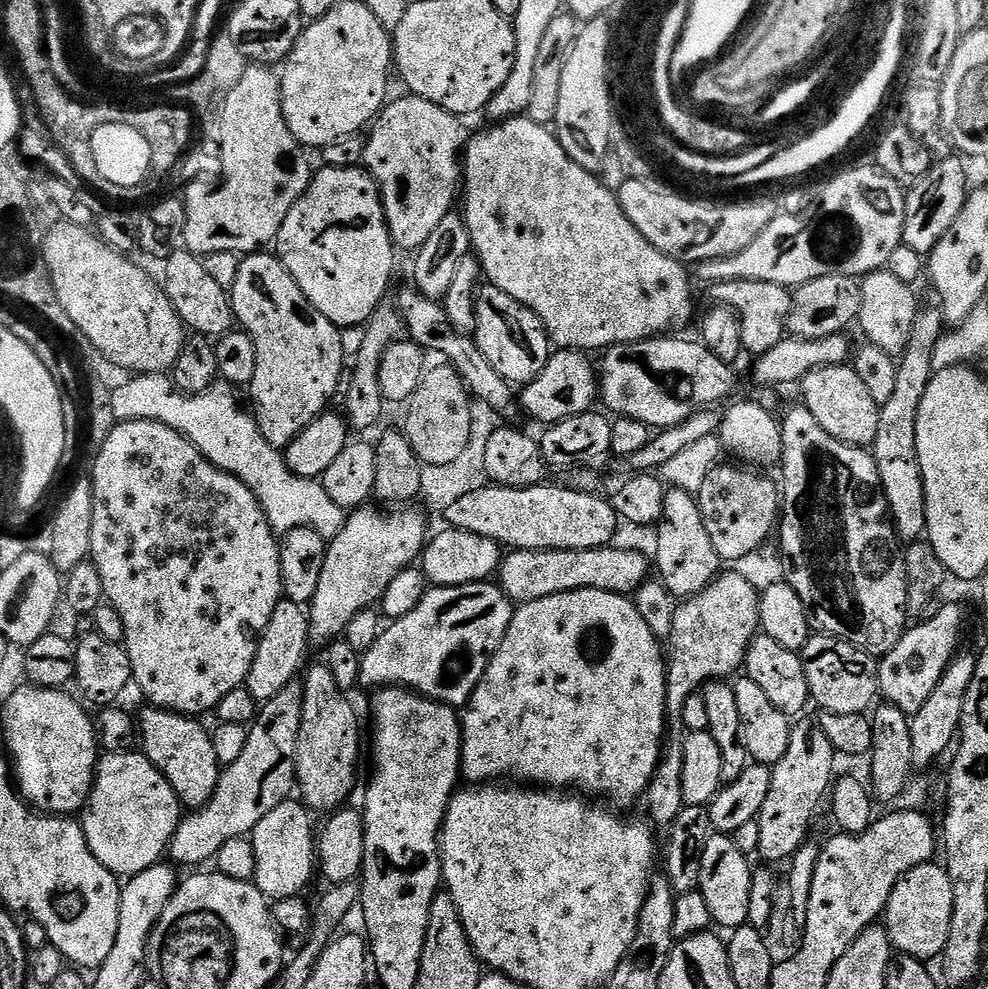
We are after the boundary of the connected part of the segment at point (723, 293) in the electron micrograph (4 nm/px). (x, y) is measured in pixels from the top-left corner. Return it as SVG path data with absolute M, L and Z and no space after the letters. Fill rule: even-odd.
M734 280L715 285L715 303L732 309L740 330L740 346L745 353L753 352L759 358L785 339L792 292L782 284L761 280Z

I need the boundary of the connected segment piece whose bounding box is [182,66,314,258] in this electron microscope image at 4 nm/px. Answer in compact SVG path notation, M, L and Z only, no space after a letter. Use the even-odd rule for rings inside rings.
M248 67L242 74L242 82L230 90L219 111L224 115L224 168L228 168L228 180L224 180L224 188L220 188L220 192L204 192L204 188L182 192L182 244L199 258L223 252L251 254L271 245L280 233L282 222L286 222L286 214L290 214L298 198L308 189L314 175L314 168L304 157L305 149L296 141L294 134L290 134L290 126L286 126L280 101L280 77L271 67Z

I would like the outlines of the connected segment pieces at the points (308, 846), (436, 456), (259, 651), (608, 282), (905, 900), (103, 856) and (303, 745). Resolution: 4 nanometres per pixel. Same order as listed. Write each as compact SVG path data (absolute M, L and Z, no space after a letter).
M289 798L283 800L278 806L274 806L274 810L270 810L270 814L266 814L266 818L262 818L262 822L258 822L256 829L250 833L250 839L254 846L254 858L256 859L254 883L260 889L260 893L269 901L277 902L299 897L300 891L311 882L312 868L314 872L314 865L318 860L318 844L314 839L314 828L312 832L311 818L313 819L309 809L299 799Z
M429 367L418 390L406 404L408 417L404 420L402 432L421 465L454 462L473 436L470 393L456 371L444 368Z
M287 598L281 599L280 605L274 610L266 630L260 635L260 643L256 645L254 662L248 671L246 689L256 702L274 698L278 690L297 679L296 671L304 660L310 645L310 625L308 612L299 604Z
M513 118L503 122L493 123L492 128L480 132L476 137L467 141L462 153L462 215L464 224L468 228L468 236L472 239L474 255L480 262L483 275L487 283L493 284L498 290L510 294L522 306L526 306L536 313L548 331L548 339L560 350L589 350L600 348L607 350L615 344L637 344L640 340L650 340L661 334L671 333L675 324L684 324L692 316L692 288L684 277L685 265L679 260L662 254L634 226L630 226L630 218L622 214L622 206L616 200L615 191L607 188L599 179L599 175L587 172L578 162L574 162L566 154L566 150L556 138L555 131L545 125L535 124L527 118Z
M929 862L910 870L895 884L888 899L888 907L884 910L883 923L888 929L892 947L899 955L913 956L915 960L932 962L932 959L943 957L944 947L950 938L950 922L954 914L954 890L948 877L947 867Z
M140 750L109 752L99 757L96 779L92 781L92 792L83 809L82 827L88 848L117 878L131 878L142 870L152 868L165 859L172 843L172 835L182 819L182 805L174 794L170 782L156 769Z
M320 662L302 680L304 705L296 743L296 784L299 799L313 813L331 814L345 803L356 784L356 759L360 756L360 728L349 697L334 682L327 663Z

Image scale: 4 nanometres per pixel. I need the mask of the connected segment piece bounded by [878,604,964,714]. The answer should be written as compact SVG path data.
M948 604L936 613L921 619L917 628L909 627L892 650L886 653L878 664L878 692L887 703L898 710L915 714L946 671L947 666L957 656L961 647L960 635L964 632L964 612L956 604Z

